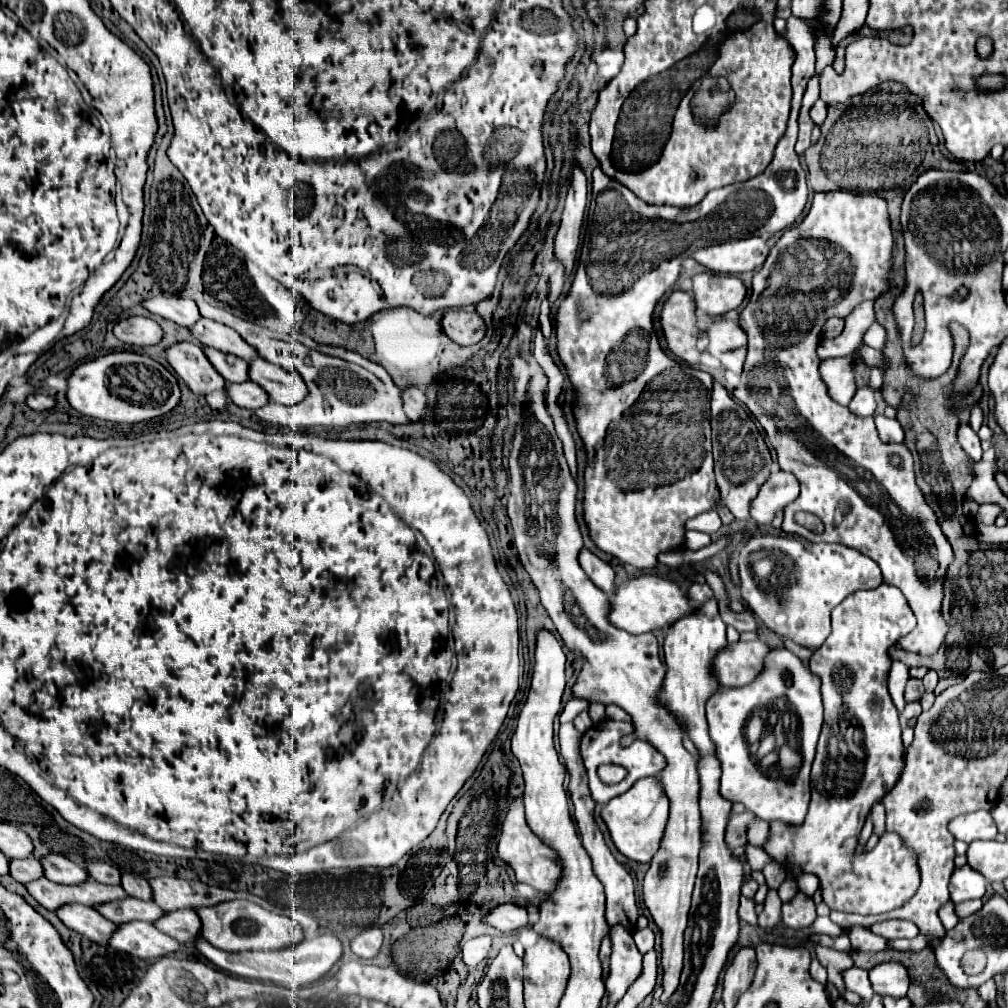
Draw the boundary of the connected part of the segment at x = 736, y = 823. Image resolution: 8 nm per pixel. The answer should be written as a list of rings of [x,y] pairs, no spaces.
[[[741,813],[741,815],[731,815],[727,821],[727,831],[725,831],[725,843],[729,849],[737,849],[747,843],[745,839],[745,827],[753,819],[753,813]]]

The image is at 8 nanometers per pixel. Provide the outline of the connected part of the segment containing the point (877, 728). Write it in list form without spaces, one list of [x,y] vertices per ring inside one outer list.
[[[883,583],[873,591],[857,591],[833,611],[833,633],[817,649],[817,653],[813,653],[809,661],[809,669],[821,677],[821,695],[825,705],[825,723],[811,771],[809,813],[799,825],[771,821],[769,837],[763,849],[777,863],[781,859],[787,859],[803,873],[817,875],[823,901],[835,911],[879,915],[905,905],[917,893],[917,855],[901,841],[898,834],[885,832],[871,851],[857,851],[859,833],[869,815],[869,809],[897,785],[905,767],[905,747],[901,741],[899,713],[887,691],[887,673],[891,665],[887,649],[895,645],[897,639],[909,633],[913,627],[913,611],[909,609],[909,603],[897,587]]]

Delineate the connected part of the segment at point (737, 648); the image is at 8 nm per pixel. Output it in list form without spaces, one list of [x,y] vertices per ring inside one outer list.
[[[759,639],[729,643],[727,649],[721,649],[713,659],[713,677],[725,687],[747,685],[761,671],[767,653],[769,647]]]

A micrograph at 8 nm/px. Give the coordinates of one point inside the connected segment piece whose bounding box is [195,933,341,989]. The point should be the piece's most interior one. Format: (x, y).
(302, 964)

